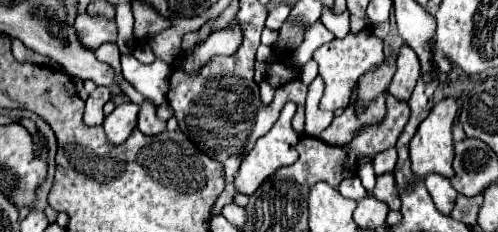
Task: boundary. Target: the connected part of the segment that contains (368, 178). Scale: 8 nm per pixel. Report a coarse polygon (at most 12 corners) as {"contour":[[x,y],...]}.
{"contour":[[372,162],[358,172],[364,188],[372,192],[376,174]]}

